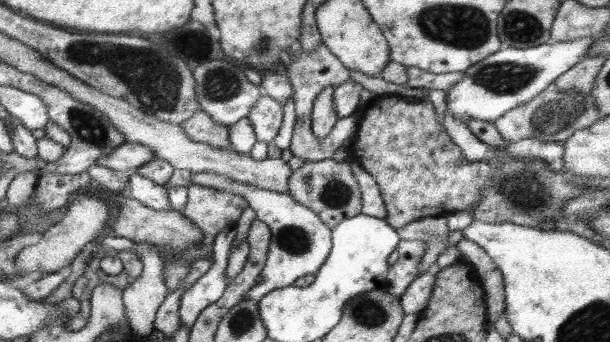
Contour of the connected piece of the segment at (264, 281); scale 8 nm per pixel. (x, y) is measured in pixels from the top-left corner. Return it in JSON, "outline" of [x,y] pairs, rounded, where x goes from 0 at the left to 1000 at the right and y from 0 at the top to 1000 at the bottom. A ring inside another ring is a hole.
{"outline":[[[316,503],[313,538],[333,547],[357,550],[402,579],[411,611],[421,626],[421,640],[431,646],[444,670],[444,711],[426,822],[415,839],[398,877],[428,877],[448,845],[462,845],[487,825],[490,810],[518,801],[536,757],[544,725],[544,670],[533,658],[520,623],[511,611],[484,588],[477,567],[421,553],[415,541],[389,535],[369,512],[343,503]]]}

